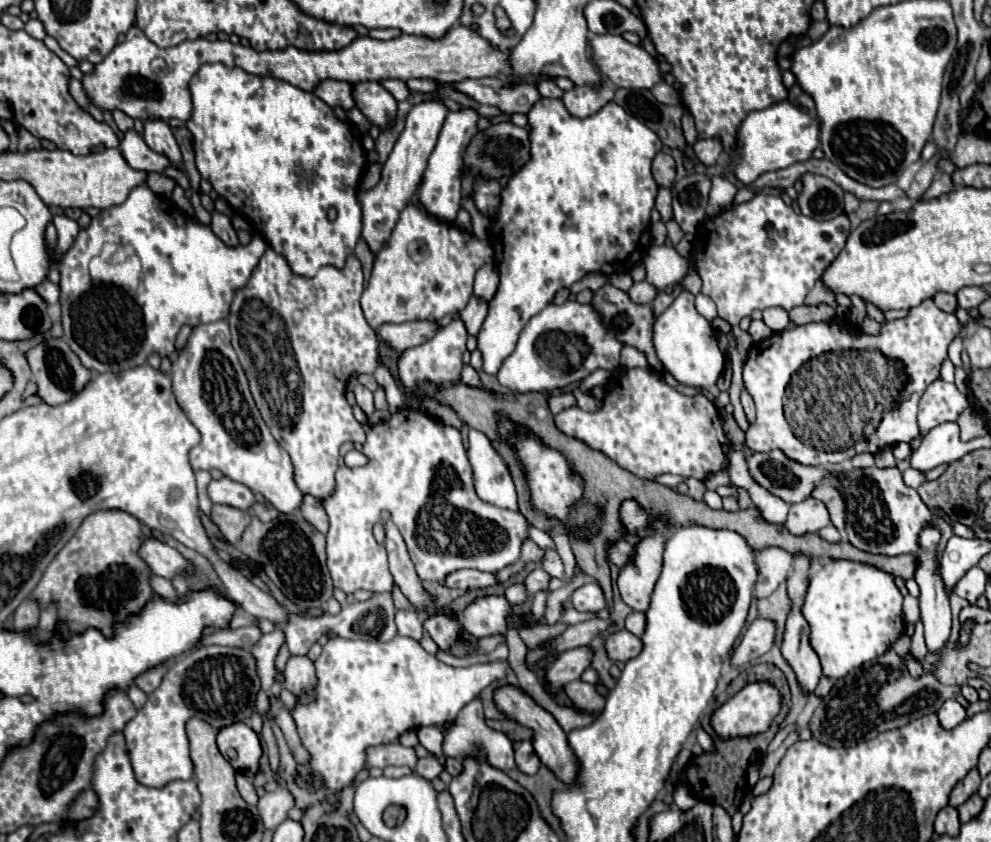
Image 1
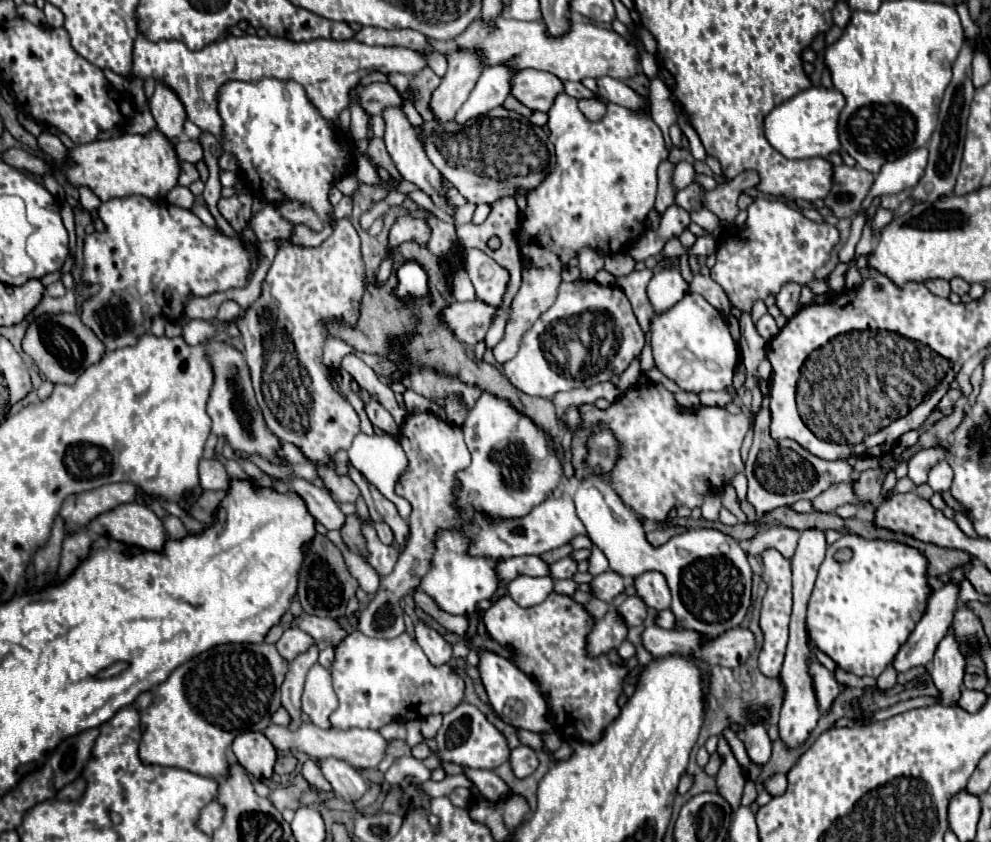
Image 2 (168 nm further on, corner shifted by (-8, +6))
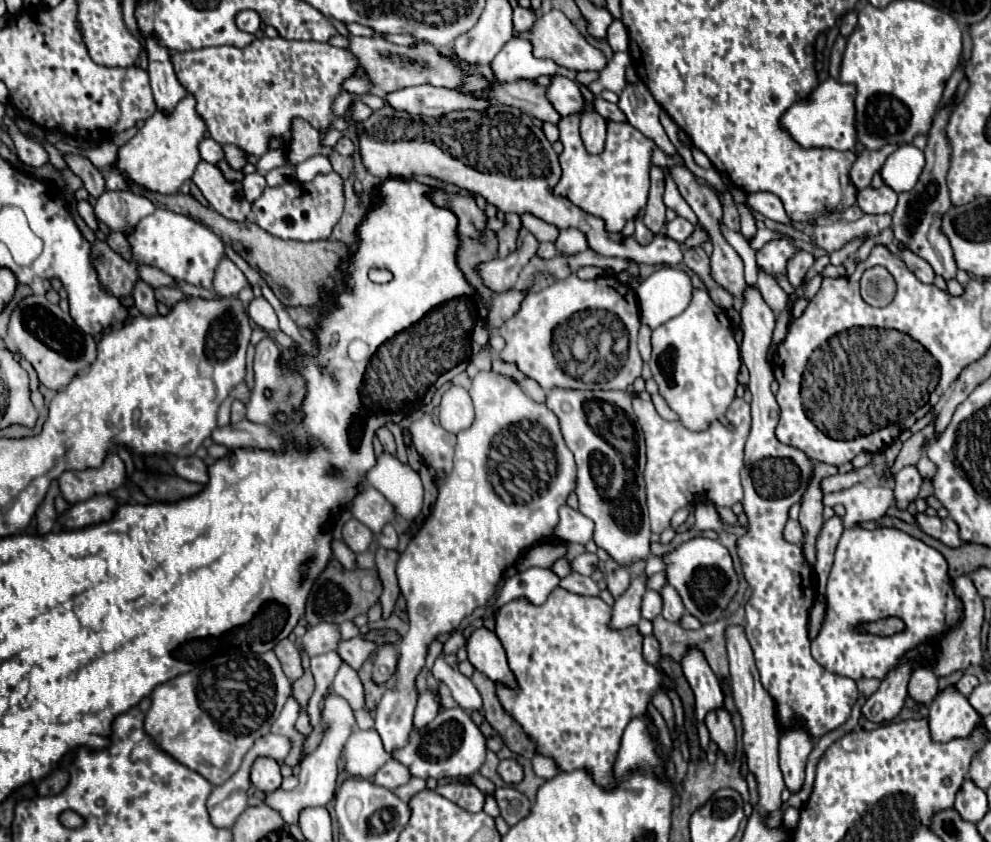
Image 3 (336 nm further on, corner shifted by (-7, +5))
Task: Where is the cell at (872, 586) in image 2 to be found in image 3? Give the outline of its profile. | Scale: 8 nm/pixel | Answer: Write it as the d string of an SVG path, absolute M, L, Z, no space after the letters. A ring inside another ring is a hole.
M877 527L877 529L857 529L867 533L845 533L839 539L837 551L835 551L835 563L829 573L827 581L827 613L821 627L821 633L811 643L813 659L825 667L829 673L843 675L849 679L863 679L863 677L875 677L883 679L893 667L899 665L899 661L905 657L905 653L921 647L921 645L937 645L941 637L953 629L957 623L963 621L963 603L953 591L953 581L949 577L949 567L945 557L925 545L923 541L895 529L895 527ZM885 617L899 617L905 623L905 631L897 633L895 637L875 637L875 635L863 635L857 633L855 627L863 621L877 621Z

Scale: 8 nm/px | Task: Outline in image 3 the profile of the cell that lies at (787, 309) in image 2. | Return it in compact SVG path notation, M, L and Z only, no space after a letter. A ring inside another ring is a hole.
M799 251L797 255L793 255L793 259L789 259L787 277L789 277L793 287L797 287L803 281L805 273L813 267L813 263L815 263L815 257L811 253L807 253L807 251Z

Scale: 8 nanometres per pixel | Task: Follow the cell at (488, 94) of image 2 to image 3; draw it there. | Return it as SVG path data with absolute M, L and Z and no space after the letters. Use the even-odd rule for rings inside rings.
M513 35L503 45L503 49L491 61L491 67L497 83L509 83L517 79L537 79L541 75L571 77L571 71L565 71L565 67L557 67L553 59L537 59L533 55L533 43L517 35Z

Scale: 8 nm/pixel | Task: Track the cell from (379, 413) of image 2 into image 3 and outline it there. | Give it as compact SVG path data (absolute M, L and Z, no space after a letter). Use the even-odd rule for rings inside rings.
M379 429L377 431L377 437L379 437L379 441L381 441L381 445L383 445L383 449L389 453L389 455L397 455L397 449L395 449L395 439L393 439L393 435L391 435L391 431L389 429Z

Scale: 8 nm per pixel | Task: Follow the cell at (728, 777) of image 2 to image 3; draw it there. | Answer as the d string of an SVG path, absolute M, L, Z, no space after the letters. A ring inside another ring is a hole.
M725 707L713 709L713 711L707 713L705 723L707 723L711 739L719 745L719 749L723 753L727 753L727 757L731 757L733 751L735 751L735 729L733 729L733 723L731 723L729 711Z

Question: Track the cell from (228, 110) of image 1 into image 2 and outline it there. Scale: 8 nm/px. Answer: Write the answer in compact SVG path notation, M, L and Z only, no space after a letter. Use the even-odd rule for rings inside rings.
M260 78L260 80L254 80L254 82L224 82L220 88L218 88L218 114L222 118L222 134L220 134L220 142L222 142L222 150L232 154L236 164L238 164L238 170L240 170L240 176L242 176L242 182L246 184L248 192L254 196L254 198L260 198L260 200L266 200L270 204L286 204L286 202L300 202L308 208L312 208L318 218L322 220L322 226L336 226L336 218L332 218L332 202L330 202L330 188L334 186L336 180L340 180L342 176L348 176L348 174L354 174L354 140L350 136L344 136L342 130L338 128L332 128L330 122L326 122L326 118L322 118L322 114L318 114L318 108L310 102L310 98L306 98L306 90L302 90L302 86L298 82L292 82L292 80L278 80L278 78Z

